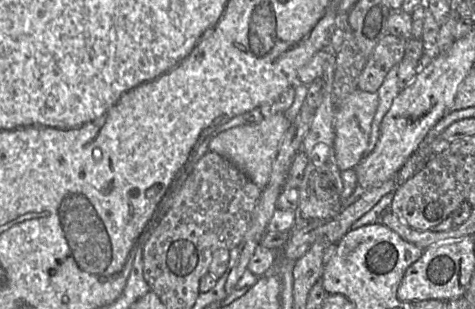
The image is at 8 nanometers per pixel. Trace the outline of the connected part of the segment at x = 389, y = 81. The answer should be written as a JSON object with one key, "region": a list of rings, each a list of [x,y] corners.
{"region":[[[396,64],[389,70],[386,77],[384,78],[383,83],[377,90],[379,103],[372,121],[371,134],[369,137],[369,144],[366,150],[366,154],[372,152],[375,148],[380,136],[380,125],[382,119],[390,109],[393,100],[402,89],[402,83],[399,80],[398,73],[399,64]]]}

